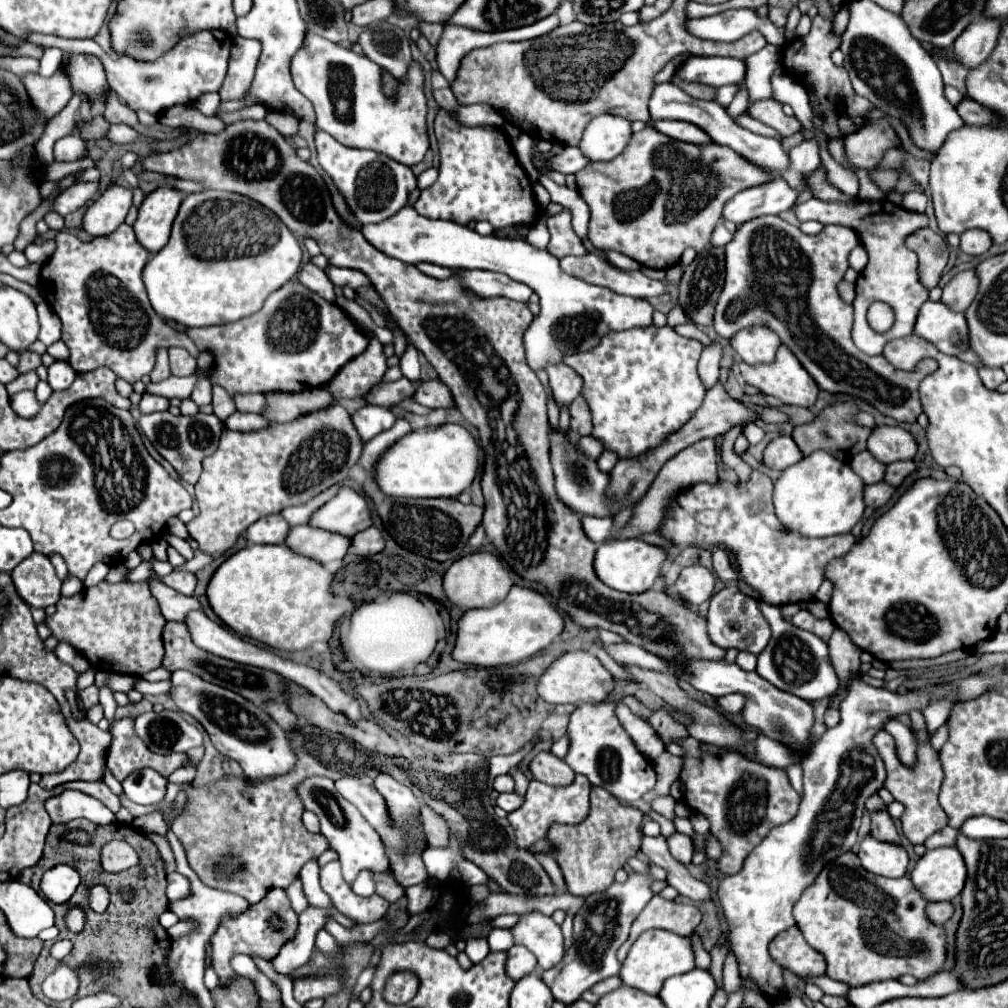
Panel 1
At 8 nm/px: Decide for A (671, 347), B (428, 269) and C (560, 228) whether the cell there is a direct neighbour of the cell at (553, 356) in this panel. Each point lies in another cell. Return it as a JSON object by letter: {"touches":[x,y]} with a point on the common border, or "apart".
{"A":{"touches":[602,338]},"B":{"touches":[435,264]},"C":{"touches":[552,254]}}

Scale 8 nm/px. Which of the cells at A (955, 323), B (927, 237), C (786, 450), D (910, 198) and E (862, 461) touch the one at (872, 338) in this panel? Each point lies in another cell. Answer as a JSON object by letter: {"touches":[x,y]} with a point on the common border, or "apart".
{"A":{"touches":[917,315]},"B":{"touches":[916,255]},"C":"apart","D":{"touches":[911,210]},"E":"apart"}

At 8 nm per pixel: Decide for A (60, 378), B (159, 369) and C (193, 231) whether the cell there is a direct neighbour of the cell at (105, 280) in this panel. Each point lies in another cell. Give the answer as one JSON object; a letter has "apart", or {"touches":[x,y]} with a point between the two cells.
{"A":{"touches":[71,366]},"B":{"touches":[154,357]},"C":{"touches":[146,292]}}

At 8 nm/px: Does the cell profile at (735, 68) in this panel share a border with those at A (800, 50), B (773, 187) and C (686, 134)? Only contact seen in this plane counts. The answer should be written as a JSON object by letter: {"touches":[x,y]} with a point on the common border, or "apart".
{"A":"apart","B":"apart","C":"apart"}

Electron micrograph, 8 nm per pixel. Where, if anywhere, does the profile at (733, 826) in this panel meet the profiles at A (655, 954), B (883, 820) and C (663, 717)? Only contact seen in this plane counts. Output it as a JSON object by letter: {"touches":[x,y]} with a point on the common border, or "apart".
{"A":"apart","B":"apart","C":{"touches":[681,737]}}

